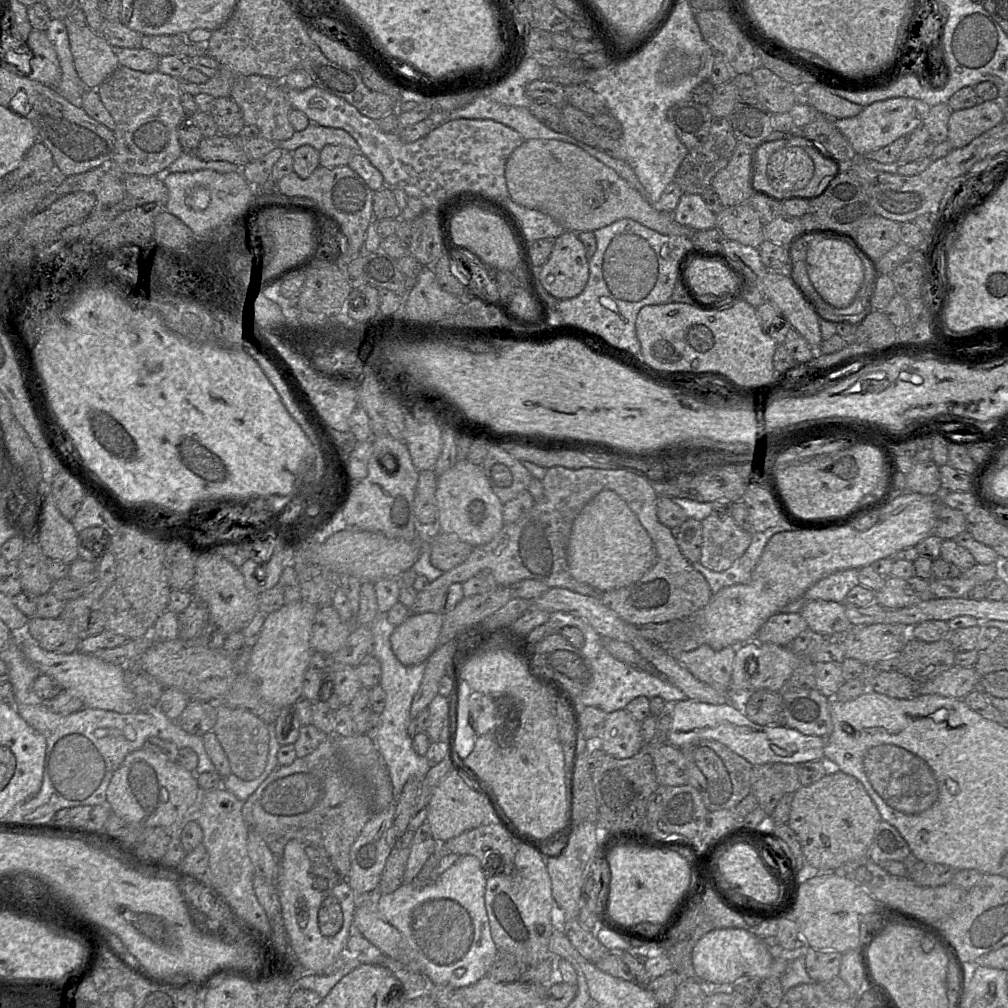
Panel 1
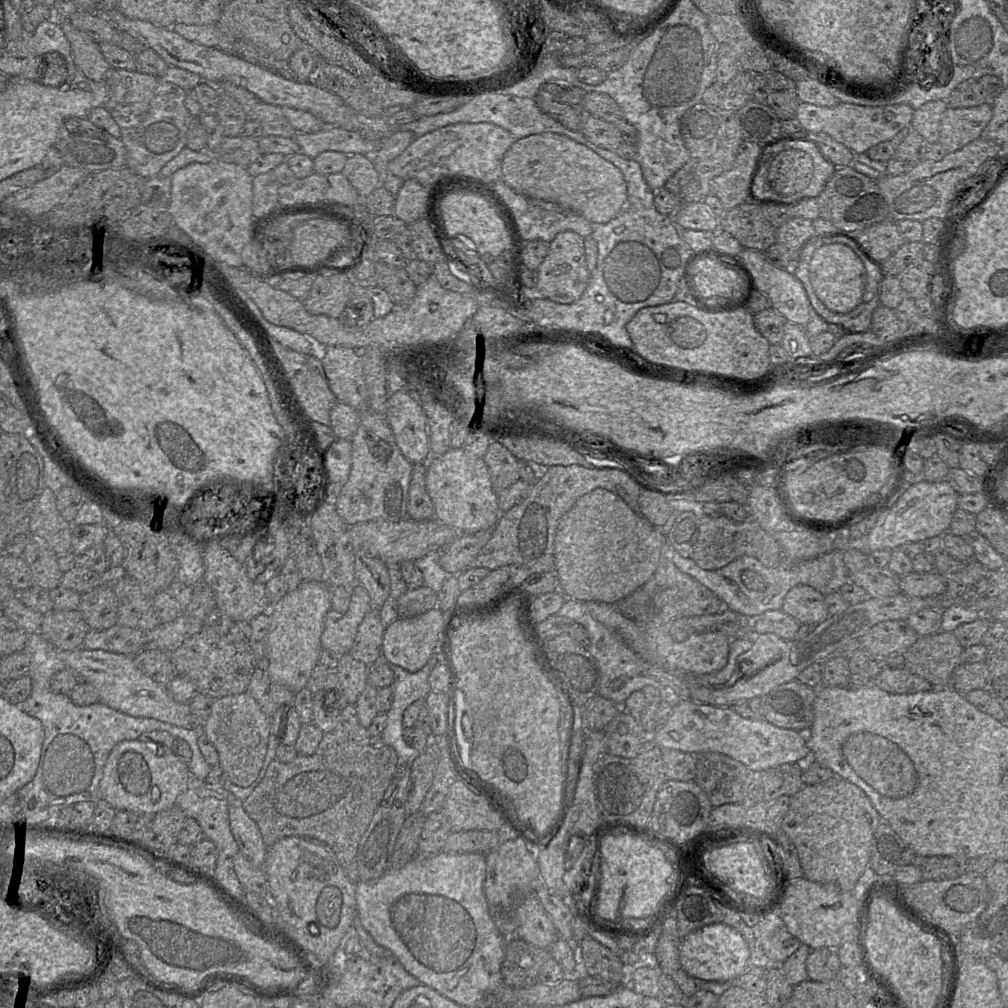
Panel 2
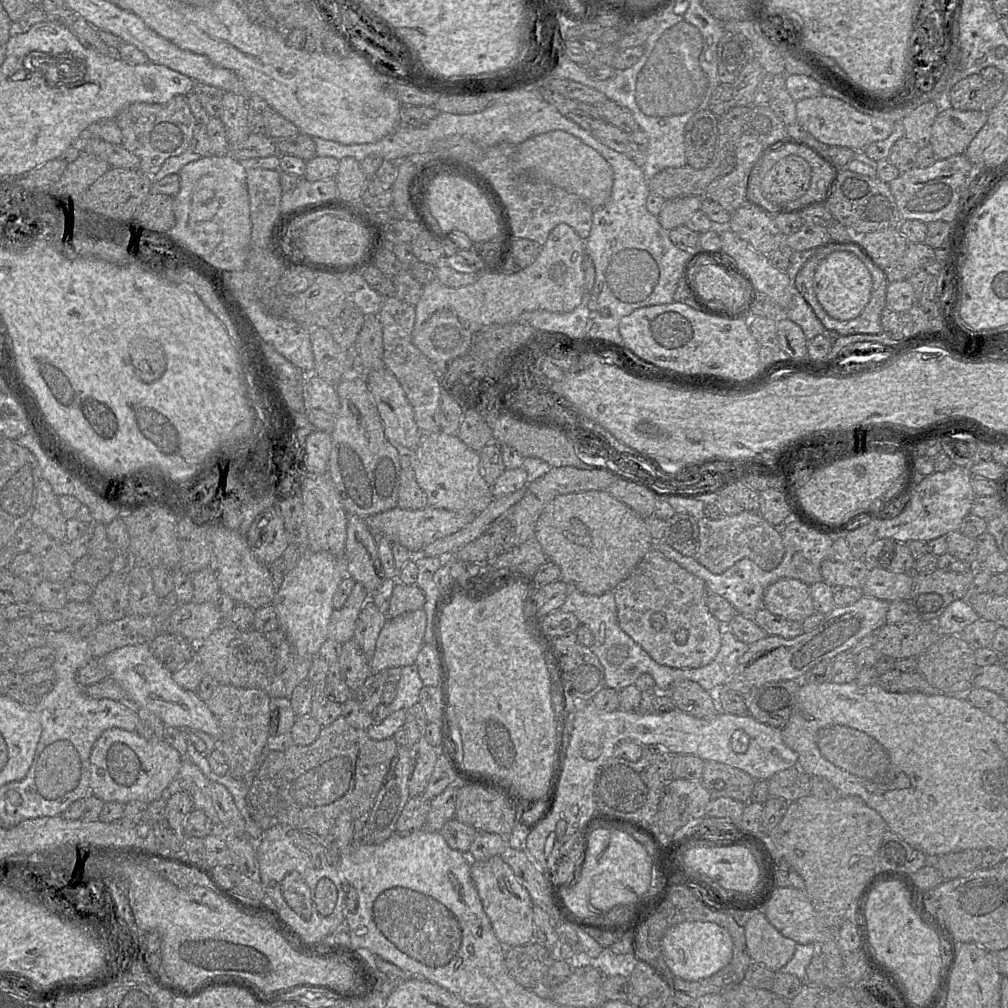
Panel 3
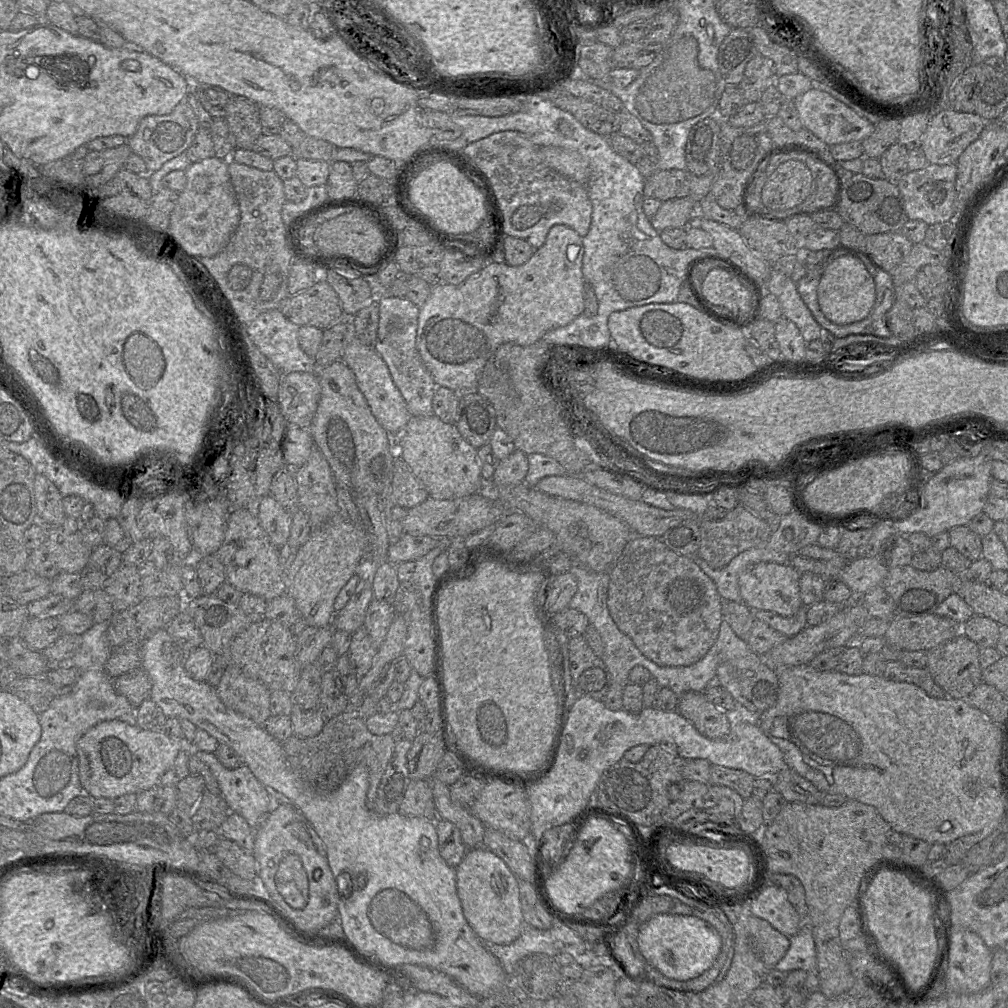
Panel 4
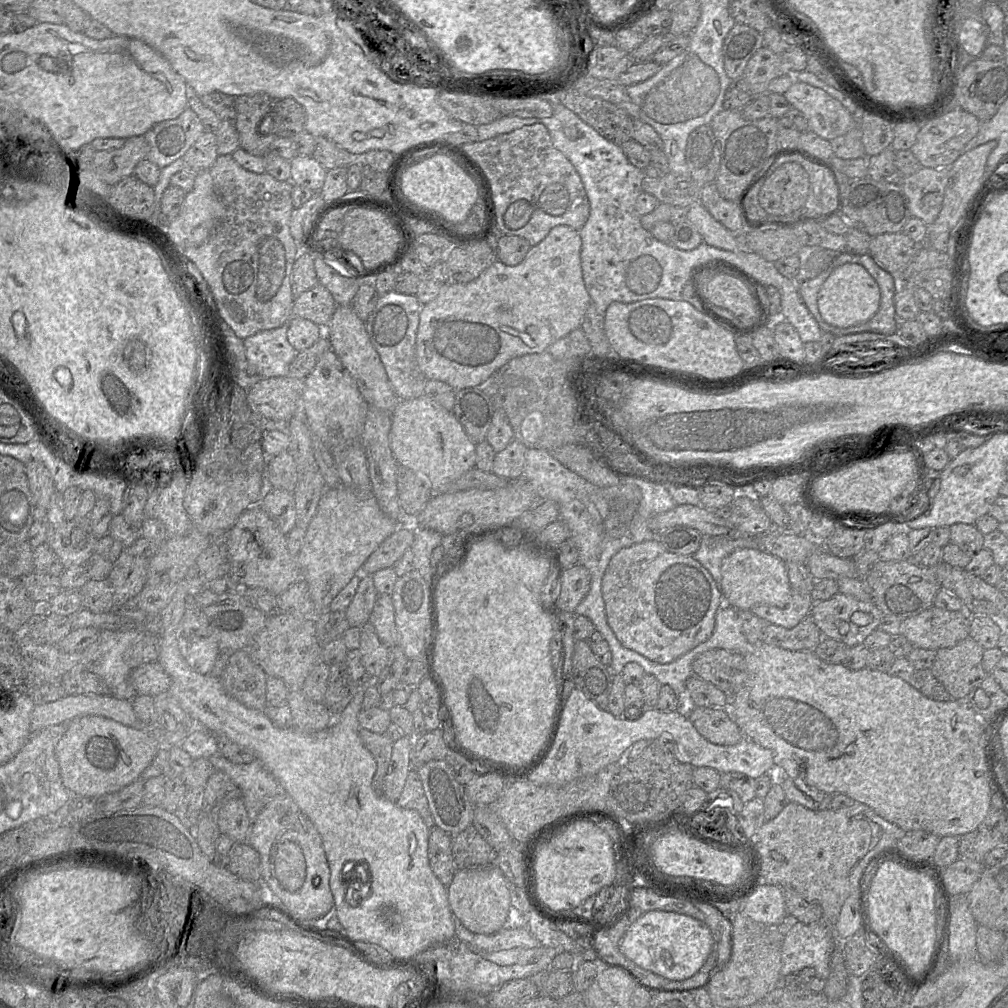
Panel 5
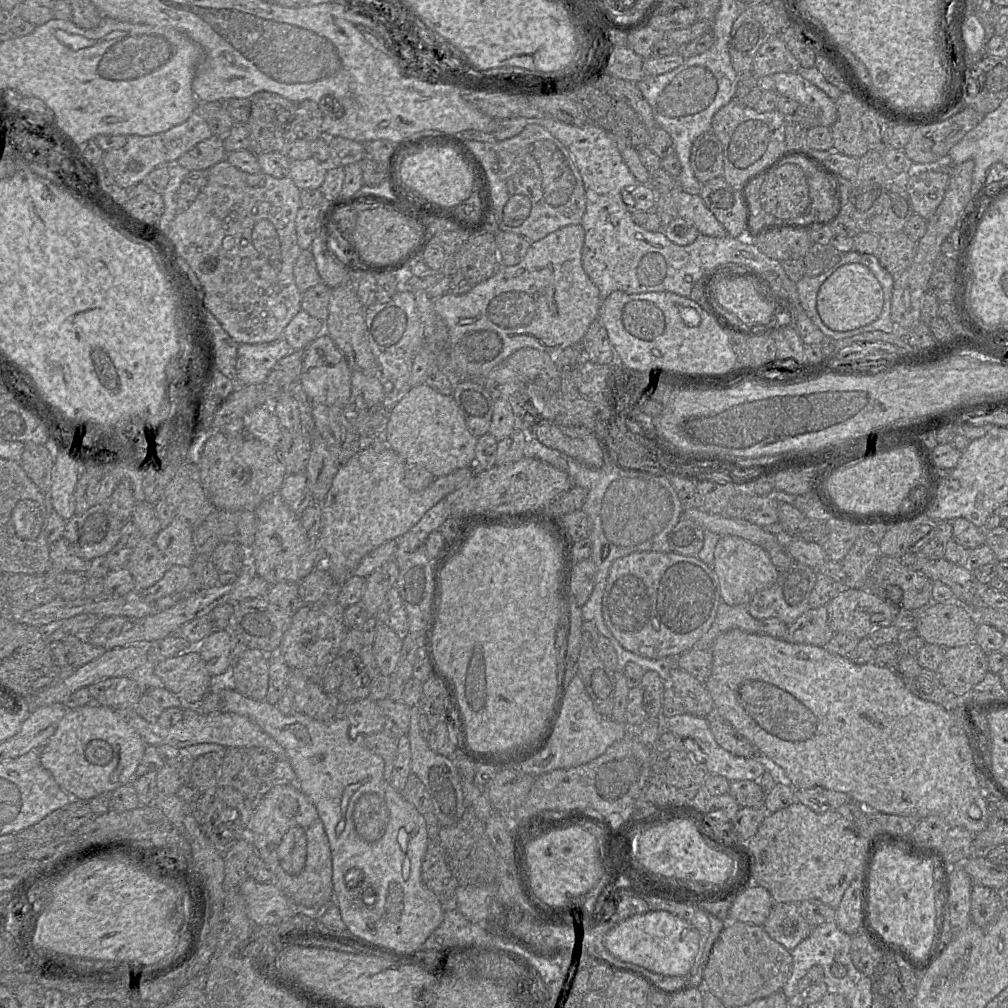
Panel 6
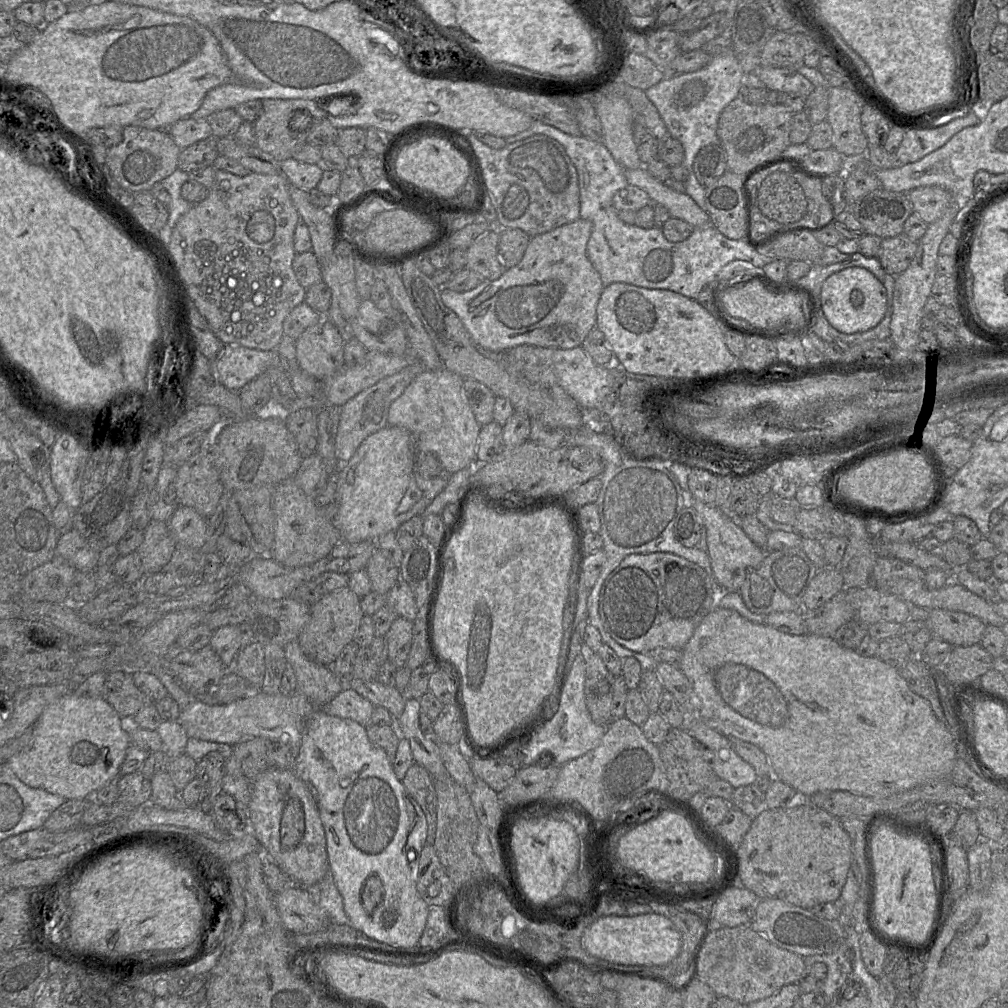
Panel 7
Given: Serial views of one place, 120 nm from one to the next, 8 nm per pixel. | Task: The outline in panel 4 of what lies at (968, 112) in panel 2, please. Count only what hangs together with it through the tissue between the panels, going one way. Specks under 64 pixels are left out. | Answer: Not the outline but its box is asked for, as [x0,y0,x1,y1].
[921,108,986,164]

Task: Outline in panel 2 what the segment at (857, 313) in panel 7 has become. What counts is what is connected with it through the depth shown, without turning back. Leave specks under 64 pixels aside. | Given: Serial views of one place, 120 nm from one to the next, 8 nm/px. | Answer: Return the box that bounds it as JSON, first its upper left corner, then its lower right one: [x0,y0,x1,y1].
[809,243,867,314]

